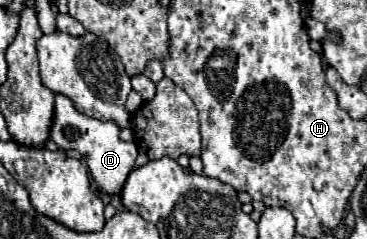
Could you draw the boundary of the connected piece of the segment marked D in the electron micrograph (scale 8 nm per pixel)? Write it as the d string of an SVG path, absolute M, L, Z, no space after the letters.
M63 94L55 96L55 112L53 112L51 128L49 128L49 138L61 150L77 150L77 152L81 152L93 180L107 194L119 194L121 192L129 172L133 170L135 158L139 154L137 144L135 142L123 142L119 138L119 132L121 132L121 128L115 122L97 120L93 116L87 116L81 110L77 110L73 100L69 100L67 96L63 96Z

